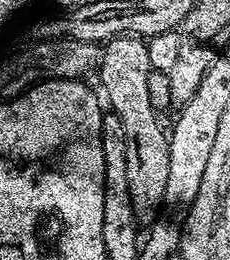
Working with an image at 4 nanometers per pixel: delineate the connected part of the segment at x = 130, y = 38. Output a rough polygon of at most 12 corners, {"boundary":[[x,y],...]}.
{"boundary":[[146,40],[102,48],[109,111],[128,142],[134,219],[153,221],[168,186],[170,137],[148,94]]}

